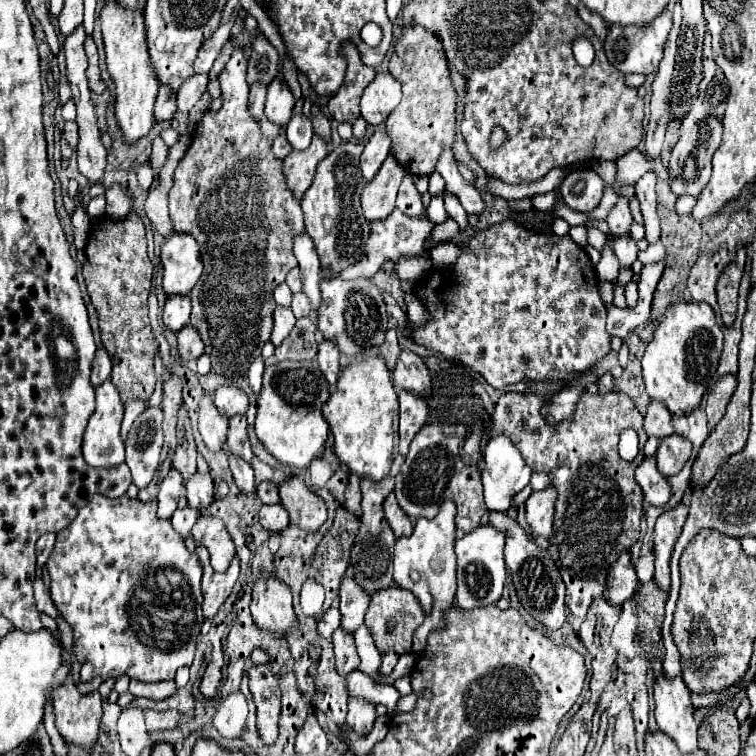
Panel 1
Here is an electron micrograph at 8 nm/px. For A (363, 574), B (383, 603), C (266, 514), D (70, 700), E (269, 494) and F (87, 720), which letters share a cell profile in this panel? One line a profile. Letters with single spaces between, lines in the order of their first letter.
A
B
C
D F
E

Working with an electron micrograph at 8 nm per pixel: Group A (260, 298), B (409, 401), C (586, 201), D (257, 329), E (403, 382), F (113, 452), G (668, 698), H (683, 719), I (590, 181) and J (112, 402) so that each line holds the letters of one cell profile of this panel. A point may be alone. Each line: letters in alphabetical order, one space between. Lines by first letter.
A D
B
C I
E
F J
G H

